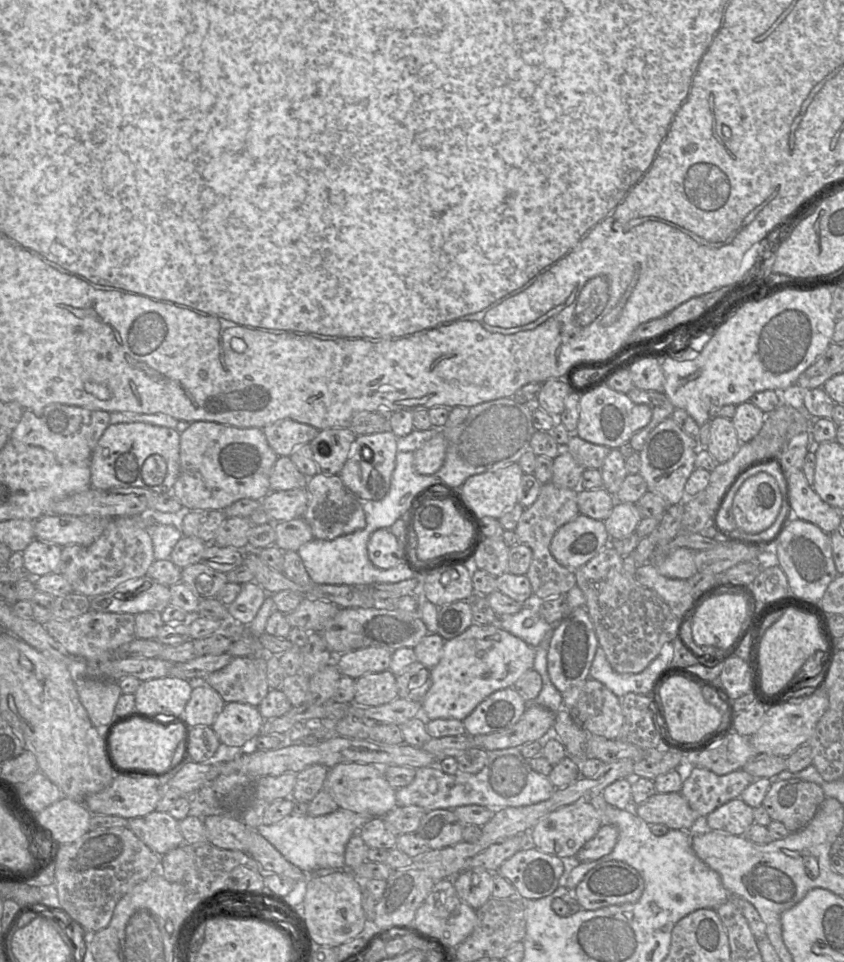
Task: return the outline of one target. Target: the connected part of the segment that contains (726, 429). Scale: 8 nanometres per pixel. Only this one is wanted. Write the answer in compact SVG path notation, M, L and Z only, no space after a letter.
M716 417L710 421L710 435L706 449L718 463L730 460L739 446L740 440L732 419Z

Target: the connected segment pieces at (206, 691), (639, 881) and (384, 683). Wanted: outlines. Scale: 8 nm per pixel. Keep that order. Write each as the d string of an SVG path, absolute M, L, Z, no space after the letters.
M204 679L188 680L192 683L192 693L184 708L182 717L191 726L212 726L222 711L225 701Z
M606 861L591 869L573 893L584 910L637 902L644 881L636 869L621 861Z
M389 669L365 674L355 680L354 703L379 706L398 698L397 677Z

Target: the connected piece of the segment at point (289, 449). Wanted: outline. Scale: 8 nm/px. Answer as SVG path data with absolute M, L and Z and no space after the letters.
M282 419L262 428L266 440L278 456L290 456L299 446L309 443L318 429L292 419Z

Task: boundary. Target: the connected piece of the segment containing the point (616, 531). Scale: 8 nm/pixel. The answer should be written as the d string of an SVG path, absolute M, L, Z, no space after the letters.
M616 501L604 524L610 539L623 539L635 532L642 518L635 503Z

